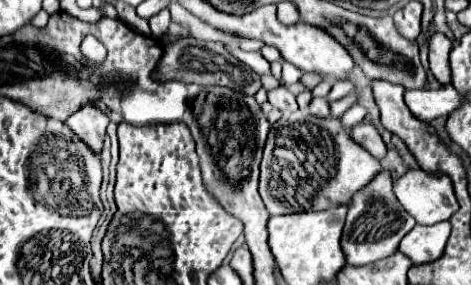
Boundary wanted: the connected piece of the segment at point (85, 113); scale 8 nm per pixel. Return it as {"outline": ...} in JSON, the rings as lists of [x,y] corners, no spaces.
{"outline":[[[91,103],[83,105],[77,113],[73,113],[67,119],[67,125],[95,151],[103,149],[103,139],[105,139],[105,129],[109,125],[109,117],[99,107]]]}

